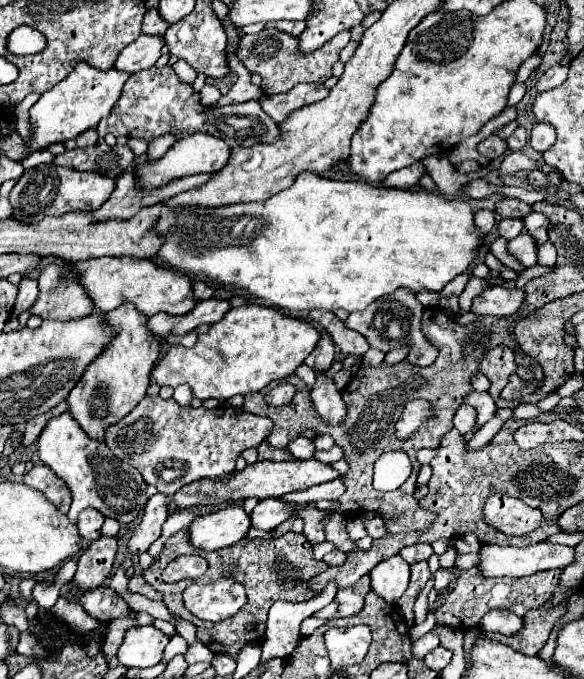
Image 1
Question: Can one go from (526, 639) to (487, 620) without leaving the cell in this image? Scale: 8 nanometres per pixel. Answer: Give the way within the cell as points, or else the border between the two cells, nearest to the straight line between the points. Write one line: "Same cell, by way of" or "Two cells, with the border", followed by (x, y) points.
Two cells, with the border (485, 634), (499, 633), (503, 636), (514, 636), (515, 634), (517, 634), (517, 632), (521, 631), (521, 628), (523, 627), (523, 619)

